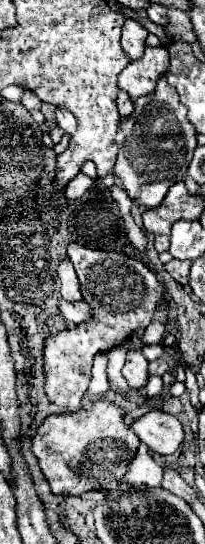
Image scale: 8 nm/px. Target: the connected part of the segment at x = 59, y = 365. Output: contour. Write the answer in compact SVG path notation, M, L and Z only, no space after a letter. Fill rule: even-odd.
M69 244L67 256L77 272L77 278L81 282L81 294L83 300L93 308L93 318L89 322L81 322L77 328L63 330L55 336L49 336L43 344L43 372L45 372L45 396L57 404L59 408L67 410L79 410L83 396L87 392L89 380L91 380L91 366L93 366L93 356L97 352L109 352L111 348L121 346L127 342L139 328L147 328L153 320L157 304L163 300L163 286L155 278L155 274L139 260L129 258L119 252L103 252L103 250L91 250L79 244Z

